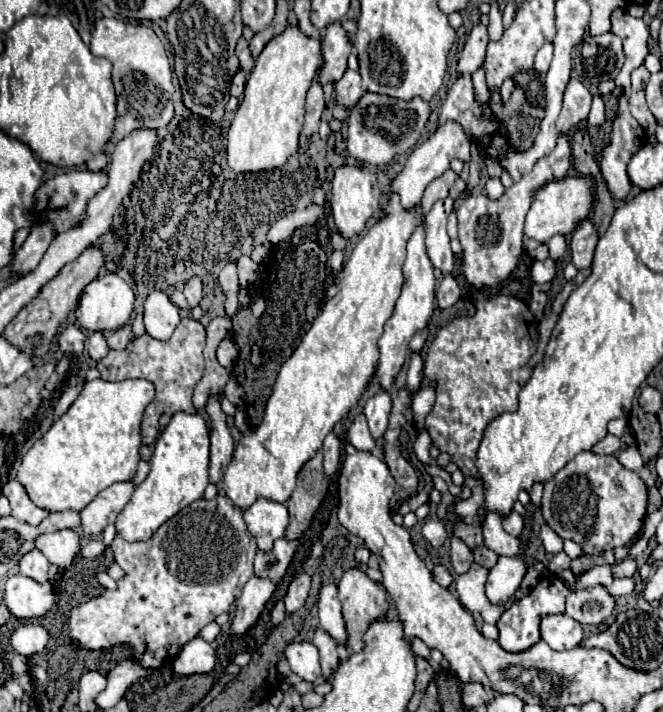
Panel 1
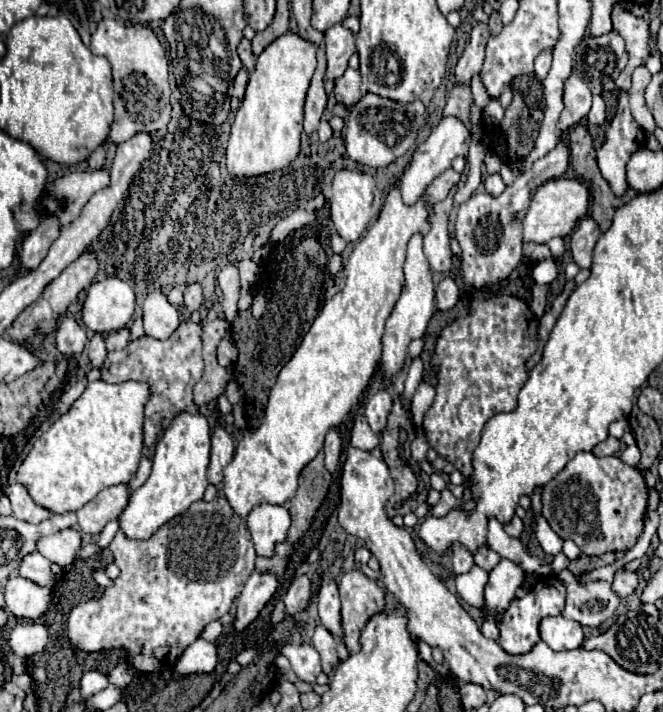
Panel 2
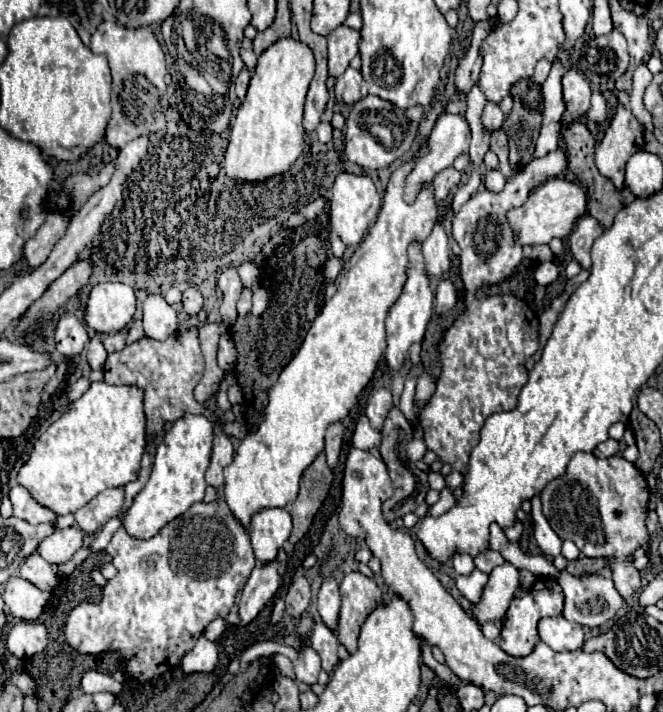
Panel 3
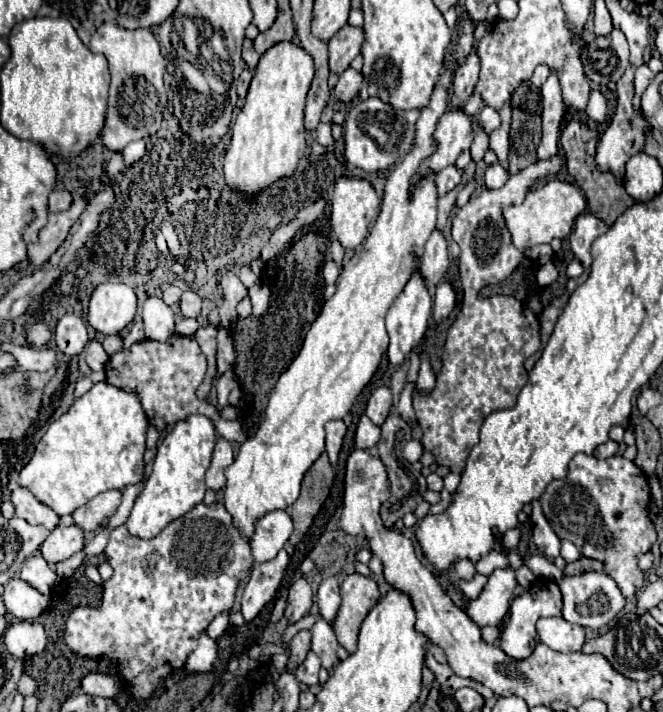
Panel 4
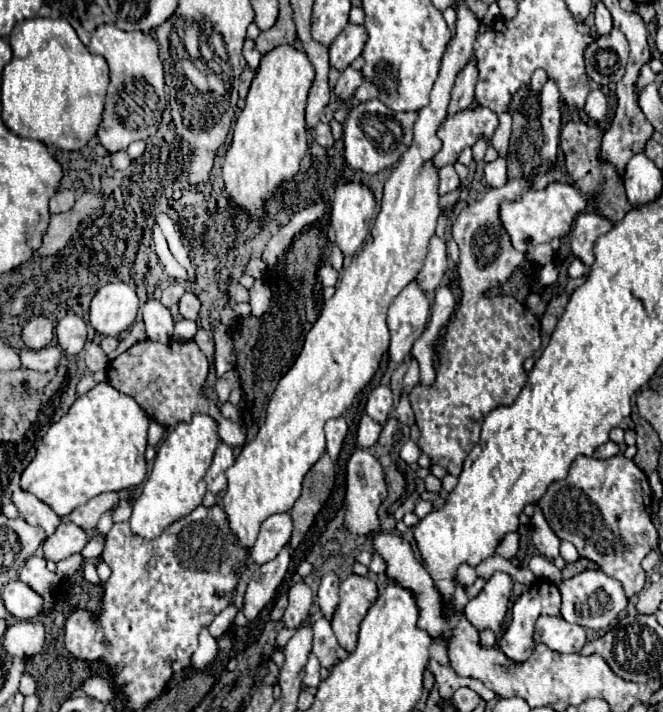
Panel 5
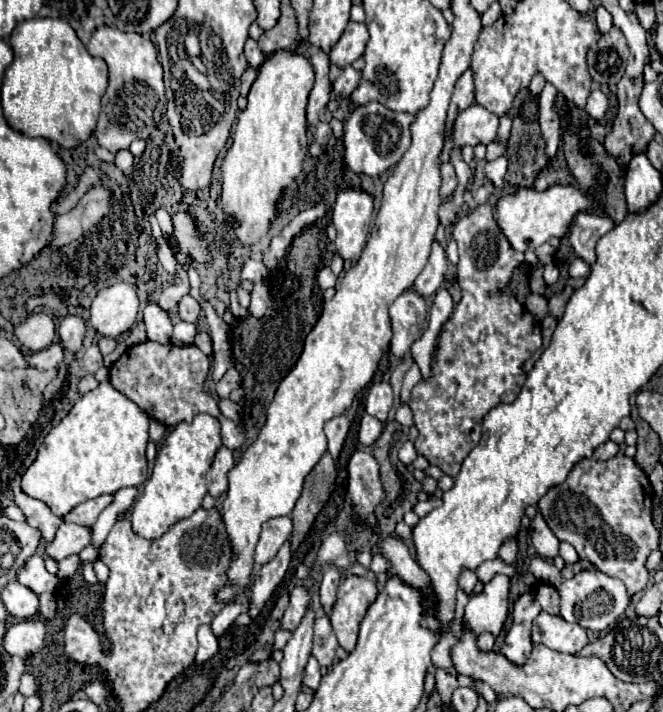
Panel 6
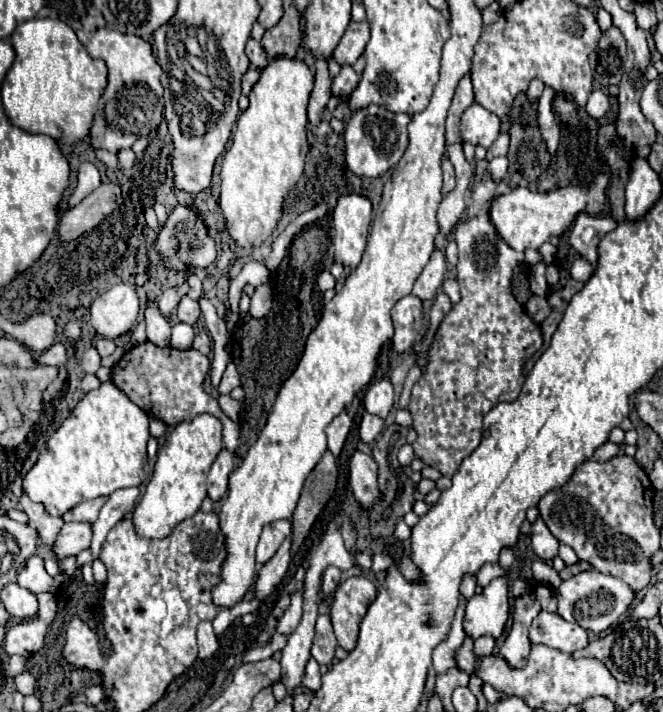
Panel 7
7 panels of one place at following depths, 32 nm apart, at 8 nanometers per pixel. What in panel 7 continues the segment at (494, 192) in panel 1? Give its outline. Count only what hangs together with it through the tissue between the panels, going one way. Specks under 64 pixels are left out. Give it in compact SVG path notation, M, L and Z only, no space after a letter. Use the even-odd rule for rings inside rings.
M500 156L500 158L494 158L492 162L488 162L488 174L492 176L492 180L502 182L504 174L506 174L506 168L508 168L508 158L506 156Z

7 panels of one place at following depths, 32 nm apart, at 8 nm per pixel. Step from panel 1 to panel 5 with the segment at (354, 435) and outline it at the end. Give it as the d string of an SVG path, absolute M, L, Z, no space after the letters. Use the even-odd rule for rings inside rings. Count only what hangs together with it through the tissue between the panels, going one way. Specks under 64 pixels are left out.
M362 416L360 418L360 424L358 424L358 434L356 434L356 444L360 448L370 448L378 442L378 436L380 436L380 430L382 426L378 422L374 422L370 416Z

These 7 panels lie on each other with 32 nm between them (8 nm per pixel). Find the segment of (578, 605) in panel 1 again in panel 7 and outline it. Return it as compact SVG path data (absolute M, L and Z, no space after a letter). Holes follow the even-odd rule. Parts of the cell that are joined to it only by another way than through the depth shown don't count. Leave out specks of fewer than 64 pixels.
M586 570L570 580L564 580L558 588L558 614L568 622L578 622L592 632L604 632L610 628L630 606L634 592L620 580L598 570Z

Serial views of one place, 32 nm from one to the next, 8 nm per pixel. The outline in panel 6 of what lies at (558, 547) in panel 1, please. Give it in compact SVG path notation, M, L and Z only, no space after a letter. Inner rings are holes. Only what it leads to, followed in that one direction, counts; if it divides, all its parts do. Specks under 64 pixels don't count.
M540 512L532 520L532 544L534 544L536 552L538 552L538 556L542 556L546 560L552 560L552 558L558 556L558 544L560 544L560 540L548 528L548 524L542 518Z

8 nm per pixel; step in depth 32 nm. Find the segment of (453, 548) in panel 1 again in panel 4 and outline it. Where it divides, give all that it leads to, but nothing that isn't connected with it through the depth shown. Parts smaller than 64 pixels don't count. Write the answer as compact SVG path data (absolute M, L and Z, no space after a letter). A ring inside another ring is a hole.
M462 558L462 560L456 560L456 564L454 564L454 572L456 572L458 578L470 580L470 578L474 576L476 568L474 568L474 564L472 564L468 558Z

